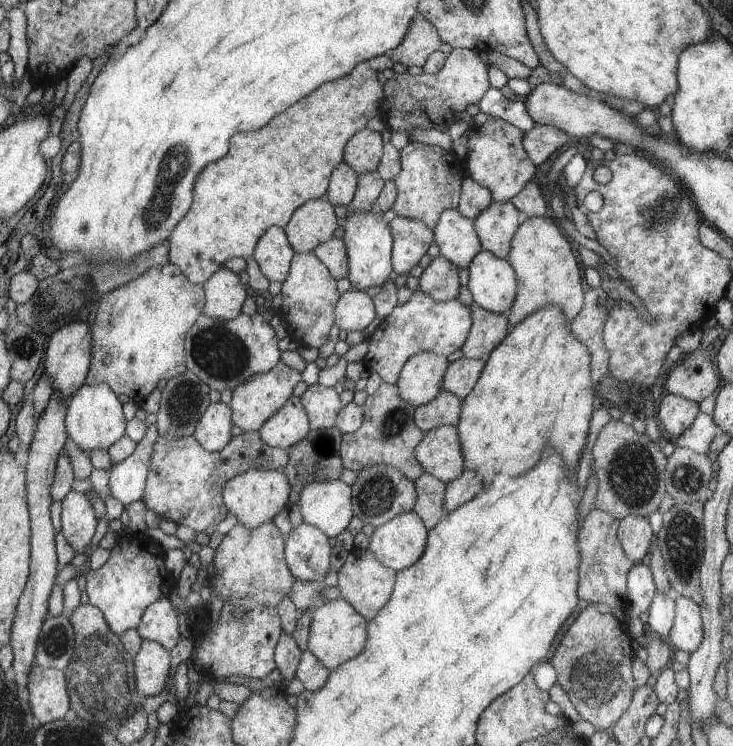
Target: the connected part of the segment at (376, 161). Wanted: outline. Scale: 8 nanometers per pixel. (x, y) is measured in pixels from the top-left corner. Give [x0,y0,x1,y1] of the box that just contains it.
[343,128,383,174]

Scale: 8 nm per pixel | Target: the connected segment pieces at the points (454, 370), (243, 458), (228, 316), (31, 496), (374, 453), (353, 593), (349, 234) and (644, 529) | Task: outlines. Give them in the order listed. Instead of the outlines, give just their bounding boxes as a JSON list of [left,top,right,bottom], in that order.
[[443,356,484,398],[141,432,288,533],[202,267,248,321],[9,392,68,688],[340,383,426,480],[338,547,396,620],[342,209,394,292],[619,515,654,562]]

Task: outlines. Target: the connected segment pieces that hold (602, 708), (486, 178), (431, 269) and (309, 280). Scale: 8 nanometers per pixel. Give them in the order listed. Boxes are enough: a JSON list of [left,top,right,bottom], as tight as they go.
[[550,603,635,730],[465,117,536,203],[419,255,458,301],[278,252,338,348]]

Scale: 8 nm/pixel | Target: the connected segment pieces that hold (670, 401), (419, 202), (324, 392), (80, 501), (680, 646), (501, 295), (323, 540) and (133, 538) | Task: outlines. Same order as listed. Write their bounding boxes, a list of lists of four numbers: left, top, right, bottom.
[[657,394,699,436],[393,140,464,230],[301,383,343,430],[61,491,98,554],[668,597,706,654],[468,250,517,315],[287,523,332,582],[85,533,174,636]]

